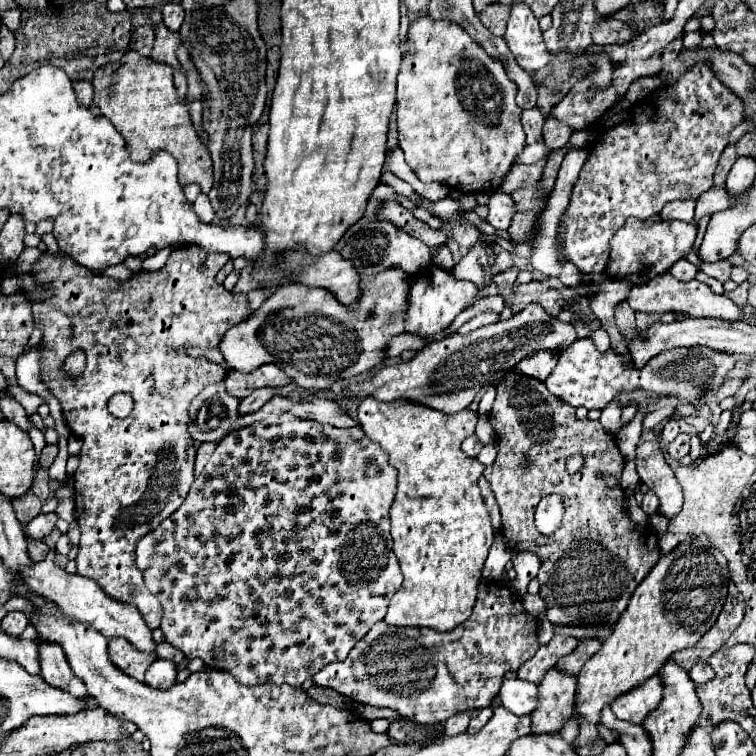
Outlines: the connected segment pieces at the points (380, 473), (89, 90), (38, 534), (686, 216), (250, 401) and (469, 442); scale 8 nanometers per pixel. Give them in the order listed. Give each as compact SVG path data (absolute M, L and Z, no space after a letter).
M285 412L269 416L249 428L227 434L213 452L205 470L195 478L185 502L157 530L143 536L137 544L137 566L143 572L145 584L163 606L161 630L175 648L187 658L201 658L205 666L217 666L241 684L291 684L301 686L307 678L317 674L331 662L345 660L355 644L379 622L389 606L391 596L401 588L401 570L393 554L389 534L389 508L397 490L397 470L389 466L387 454L371 442L361 428L333 428L311 420L295 418Z
M73 82L73 88L75 88L79 104L85 104L85 106L91 104L91 100L93 100L93 86L91 86L91 82Z
M39 514L27 524L27 536L43 540L47 534L51 534L55 522L57 522L57 514Z
M679 200L679 202L669 202L663 212L661 218L663 220L683 220L683 222L691 222L695 214L695 200Z
M271 388L253 390L247 398L243 398L243 402L239 406L239 414L245 416L245 414L251 414L251 412L257 412L273 394L275 394L275 390L271 390Z
M473 434L473 436L469 436L469 438L465 438L463 440L463 444L461 444L461 450L467 454L467 456L477 456L479 454L479 450L481 450L481 442L479 442L479 438Z

